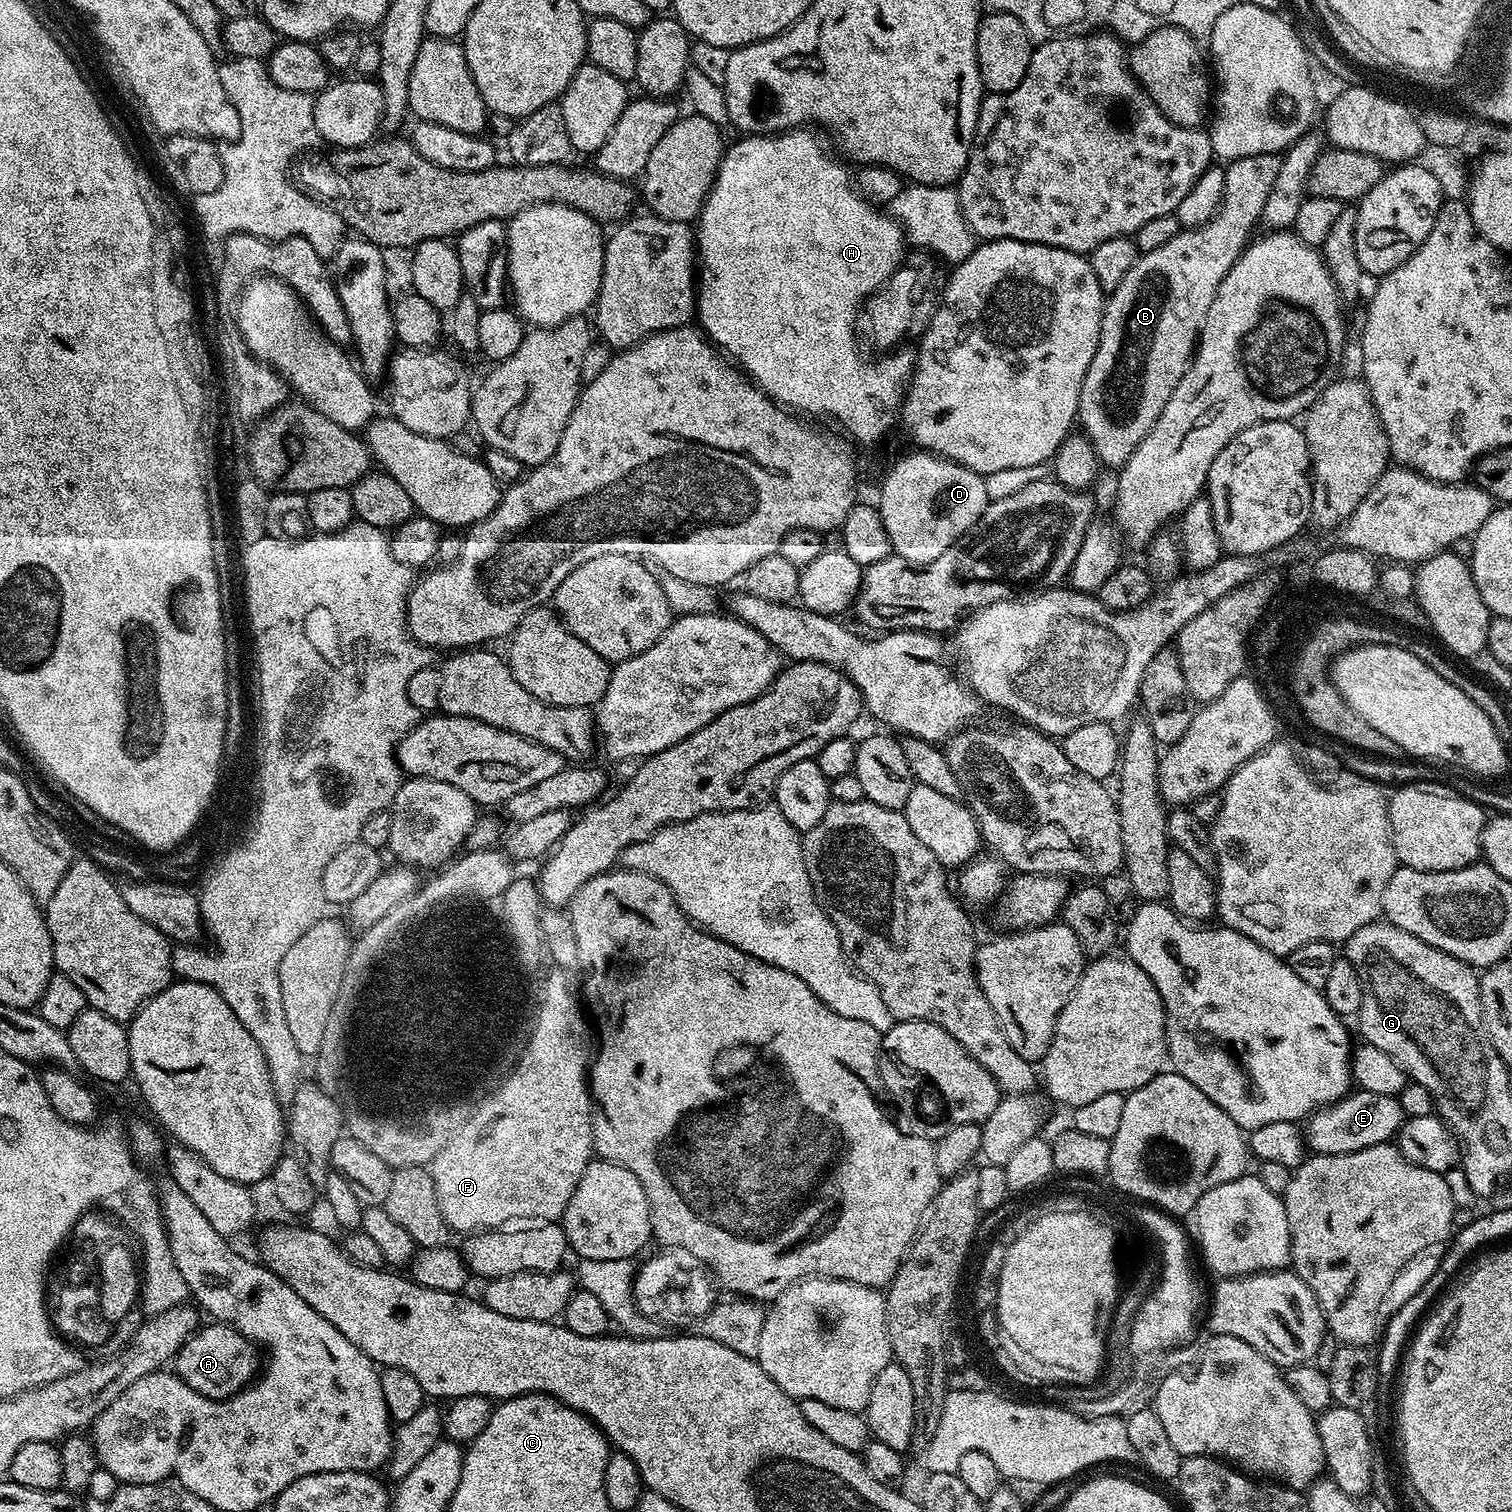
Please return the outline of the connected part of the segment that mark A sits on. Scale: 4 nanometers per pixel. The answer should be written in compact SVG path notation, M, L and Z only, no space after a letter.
M231 1323L206 1324L193 1332L185 1340L182 1347L176 1351L174 1371L177 1376L182 1378L182 1382L186 1382L186 1386L190 1386L198 1394L209 1396L212 1400L227 1400L229 1396L235 1396L236 1393L253 1383L254 1377L261 1367L262 1360L261 1357L256 1357L257 1345L253 1344L251 1340L247 1340Z

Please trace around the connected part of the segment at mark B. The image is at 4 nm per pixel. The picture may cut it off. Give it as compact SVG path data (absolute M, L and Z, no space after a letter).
M1274 152L1270 154L1254 154L1250 158L1238 158L1231 161L1224 168L1224 189L1222 190L1220 205L1214 215L1202 226L1181 230L1177 236L1170 238L1170 242L1166 242L1166 246L1143 253L1140 259L1137 260L1136 265L1130 270L1130 274L1126 274L1126 278L1122 278L1122 282L1118 282L1116 289L1107 297L1098 350L1094 350L1094 362L1090 362L1090 370L1086 370L1086 378L1082 382L1082 394L1076 411L1079 427L1084 427L1081 428L1083 435L1087 436L1094 446L1096 456L1105 469L1119 470L1123 468L1124 463L1130 458L1130 454L1134 454L1134 450L1142 442L1142 438L1146 438L1146 434L1150 434L1154 422L1158 422L1158 414L1162 414L1162 406L1166 406L1166 402L1170 402L1170 394L1174 394L1178 382L1184 377L1184 371L1187 370L1195 353L1200 328L1204 325L1204 319L1210 310L1210 302L1214 302L1214 298L1218 294L1218 286L1222 282L1222 278L1226 278L1226 274L1232 269L1234 262L1253 239L1252 227L1257 227L1260 221L1262 206L1266 206L1266 198L1274 186L1274 181L1278 178L1280 162L1281 157Z

